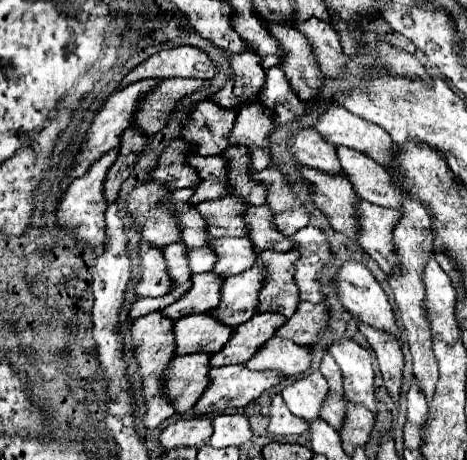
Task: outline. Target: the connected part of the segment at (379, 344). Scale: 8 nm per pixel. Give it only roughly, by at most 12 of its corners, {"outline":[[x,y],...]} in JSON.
{"outline":[[355,319],[377,355],[387,391],[397,401],[403,353],[387,331]]}

